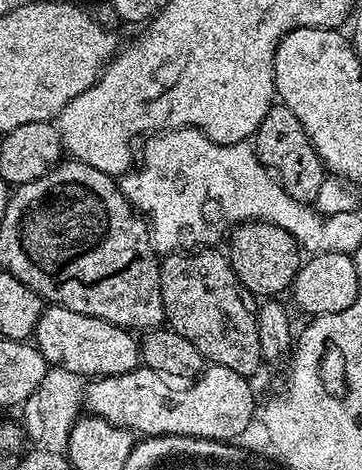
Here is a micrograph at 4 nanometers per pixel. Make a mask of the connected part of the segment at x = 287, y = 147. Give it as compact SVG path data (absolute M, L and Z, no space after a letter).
M281 102L271 104L268 114L264 114L264 122L254 132L252 147L259 162L269 168L285 192L301 204L313 205L316 194L320 194L320 186L328 173L322 159L316 154L304 126L300 126L300 118L288 110Z

